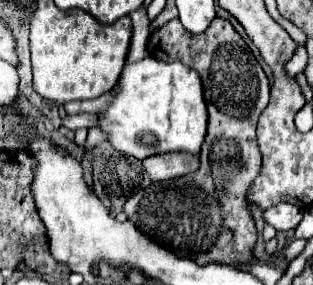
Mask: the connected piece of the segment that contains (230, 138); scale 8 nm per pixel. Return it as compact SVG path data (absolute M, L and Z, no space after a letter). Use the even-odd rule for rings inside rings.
M173 18L165 26L157 28L151 38L149 38L149 54L164 61L164 54L171 60L179 60L193 68L203 82L203 92L205 92L205 104L209 112L209 124L207 124L207 136L201 146L201 168L193 174L181 176L177 180L169 182L157 182L135 196L131 196L125 204L125 214L127 218L151 240L157 244L169 248L181 258L191 258L197 264L211 264L211 262L221 262L221 264L237 264L237 262L251 262L253 260L253 248L257 242L257 232L253 218L249 214L249 206L245 202L247 198L247 188L251 182L257 178L259 168L261 168L261 152L255 140L255 128L259 114L265 110L269 102L269 80L251 54L249 46L245 40L235 32L235 28L223 20L215 18L211 26L203 34L191 34L187 32L179 18Z

